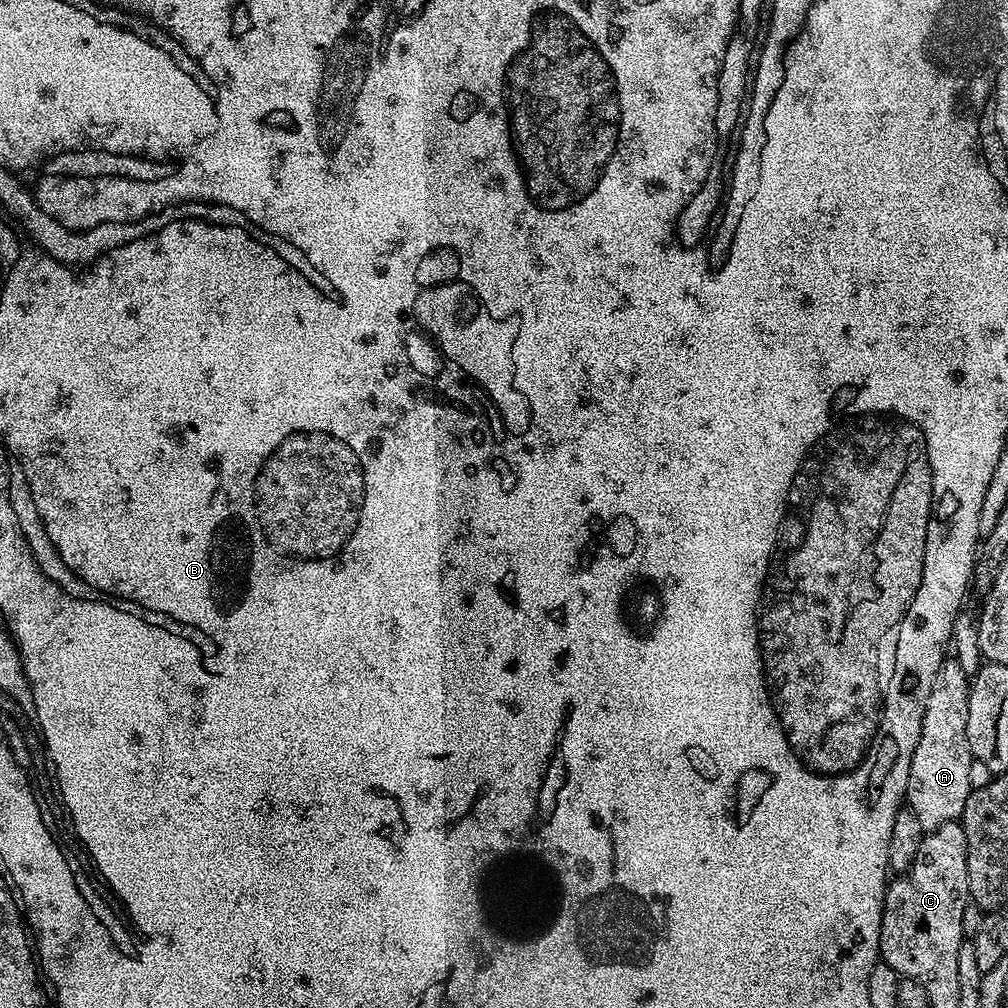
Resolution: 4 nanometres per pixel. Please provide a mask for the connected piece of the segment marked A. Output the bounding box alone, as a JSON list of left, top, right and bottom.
[906,658,974,833]

